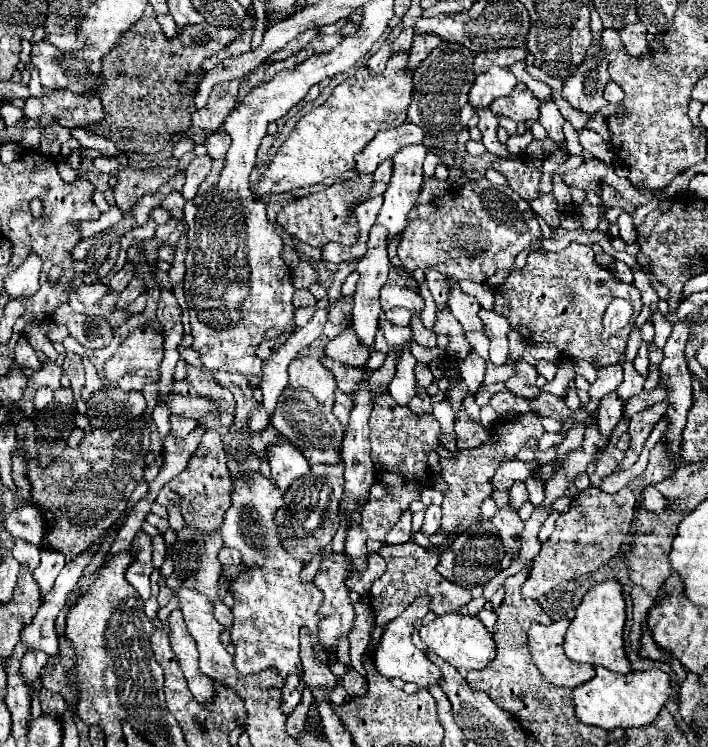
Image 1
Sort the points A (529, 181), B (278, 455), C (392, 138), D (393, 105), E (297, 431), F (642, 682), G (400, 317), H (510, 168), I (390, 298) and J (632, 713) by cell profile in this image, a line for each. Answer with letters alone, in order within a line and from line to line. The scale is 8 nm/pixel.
A H
B
C
D
E
F J
G
I

